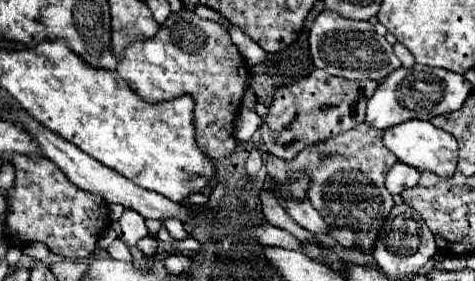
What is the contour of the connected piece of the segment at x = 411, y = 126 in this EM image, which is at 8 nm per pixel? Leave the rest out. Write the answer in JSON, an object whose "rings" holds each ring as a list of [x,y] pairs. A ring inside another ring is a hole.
{"rings":[[[413,119],[413,121],[407,121],[407,123],[401,123],[401,125],[395,125],[395,127],[389,127],[385,133],[383,133],[383,145],[393,153],[397,155],[399,161],[411,165],[411,167],[417,167],[419,171],[433,171],[441,177],[449,177],[453,175],[455,171],[455,165],[457,165],[457,139],[435,127],[431,121],[421,121],[421,119]]]}

